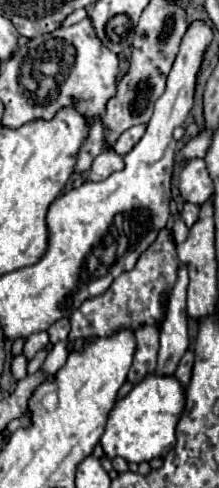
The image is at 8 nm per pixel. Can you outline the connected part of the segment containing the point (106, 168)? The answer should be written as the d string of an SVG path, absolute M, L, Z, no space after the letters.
M105 148L91 164L91 170L89 170L89 180L105 180L109 178L113 172L121 170L125 164L123 164L123 158L119 154L113 152L113 148Z

